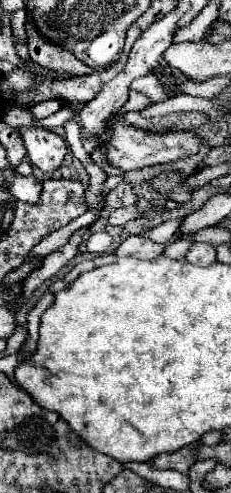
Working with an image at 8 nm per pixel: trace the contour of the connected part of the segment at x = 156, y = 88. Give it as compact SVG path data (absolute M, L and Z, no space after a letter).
M144 75L144 77L138 77L132 85L130 85L132 91L138 91L138 93L144 93L150 103L158 103L158 101L164 101L166 99L166 91L162 89L162 83L156 81L154 75Z

